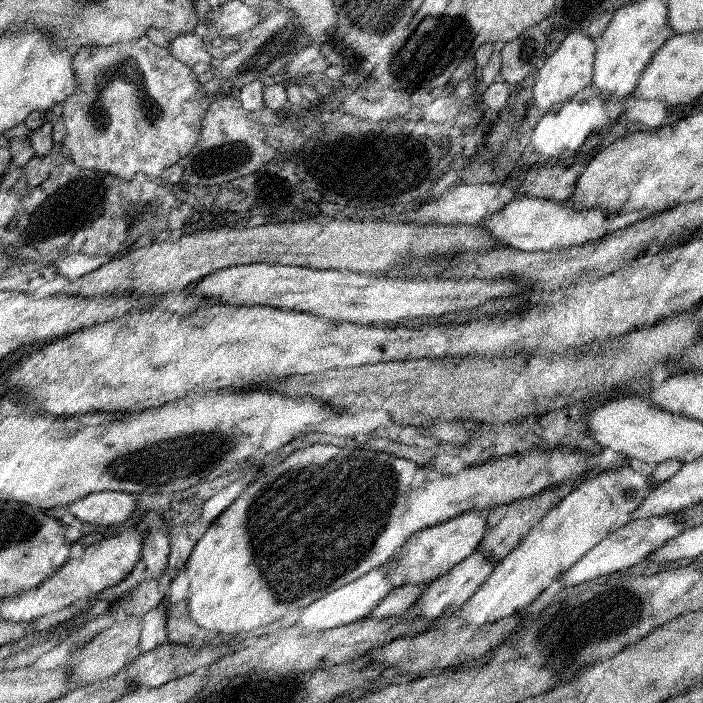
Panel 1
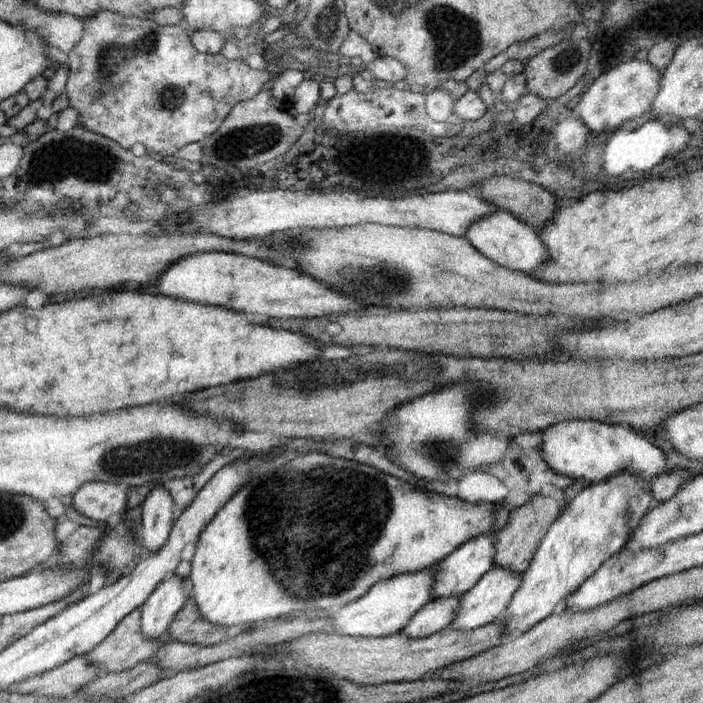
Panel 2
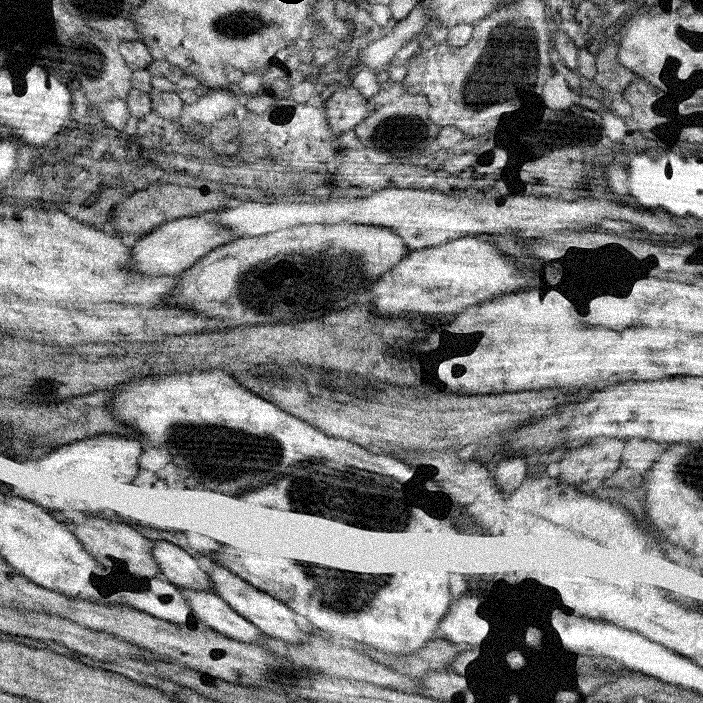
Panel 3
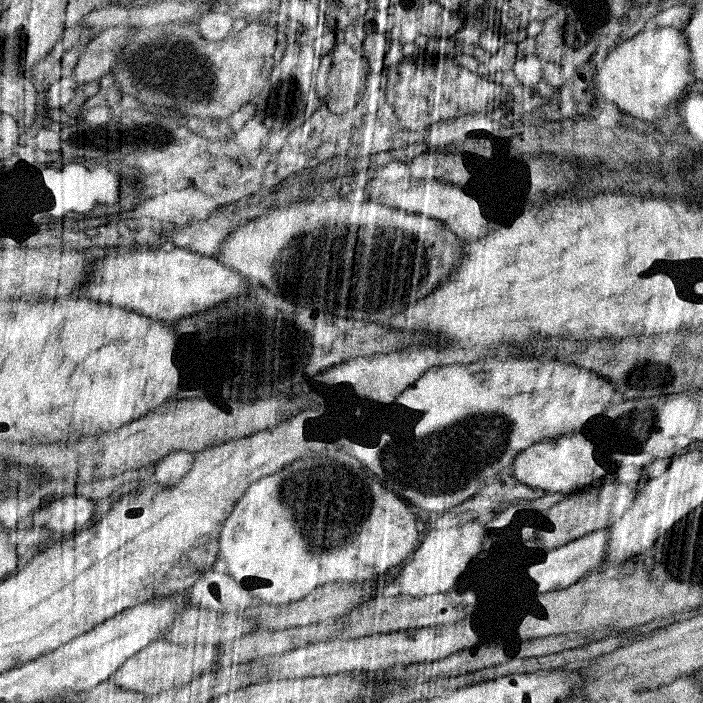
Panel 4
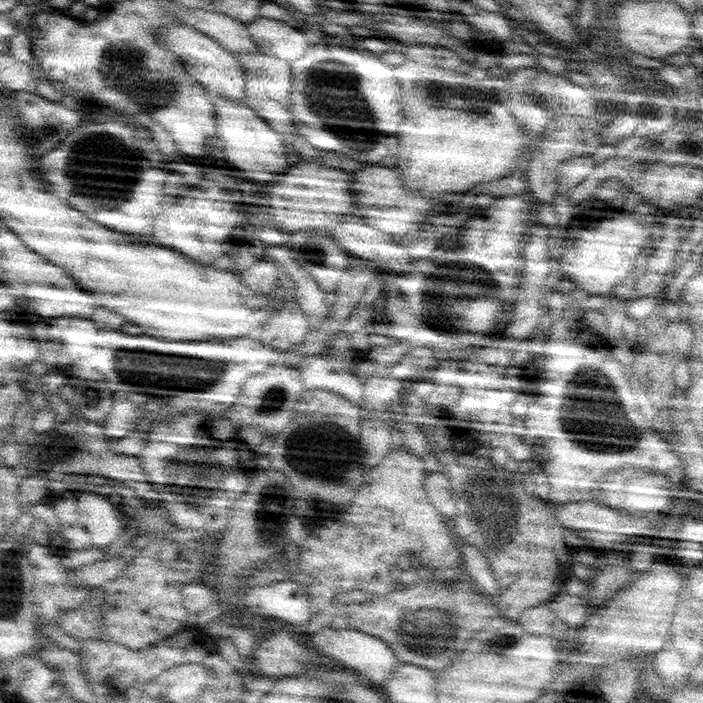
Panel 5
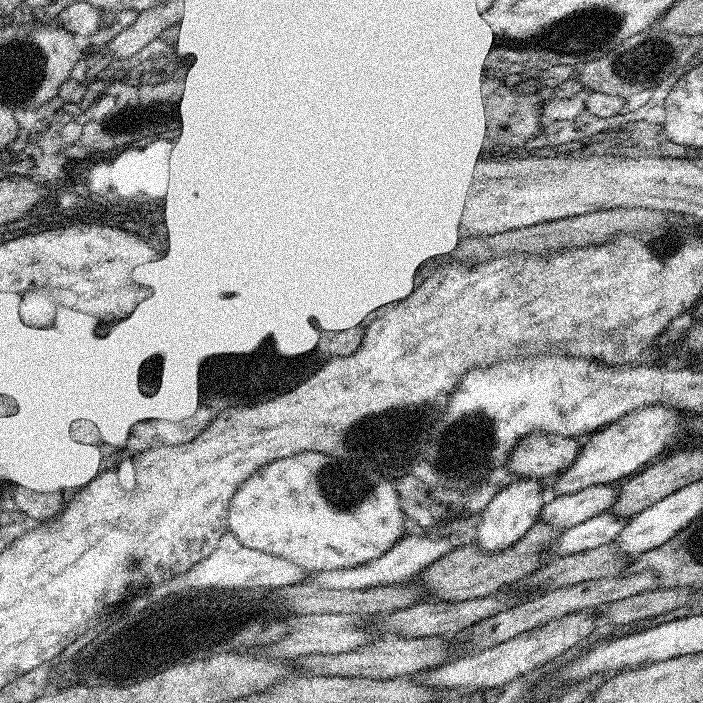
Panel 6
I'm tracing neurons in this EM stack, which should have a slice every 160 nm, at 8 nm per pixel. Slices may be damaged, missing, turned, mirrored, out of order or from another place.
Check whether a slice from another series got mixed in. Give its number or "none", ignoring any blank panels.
5

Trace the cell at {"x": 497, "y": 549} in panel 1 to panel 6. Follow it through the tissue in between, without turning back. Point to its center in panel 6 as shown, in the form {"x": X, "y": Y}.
{"x": 678, "y": 471}

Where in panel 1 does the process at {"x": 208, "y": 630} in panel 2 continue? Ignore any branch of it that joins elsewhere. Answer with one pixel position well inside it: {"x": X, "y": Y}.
{"x": 181, "y": 627}

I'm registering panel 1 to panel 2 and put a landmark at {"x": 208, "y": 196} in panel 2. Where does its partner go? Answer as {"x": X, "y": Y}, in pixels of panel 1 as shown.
{"x": 208, "y": 209}

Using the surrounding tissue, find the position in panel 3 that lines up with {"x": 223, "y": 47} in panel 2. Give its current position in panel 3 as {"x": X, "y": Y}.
{"x": 442, "y": 38}

